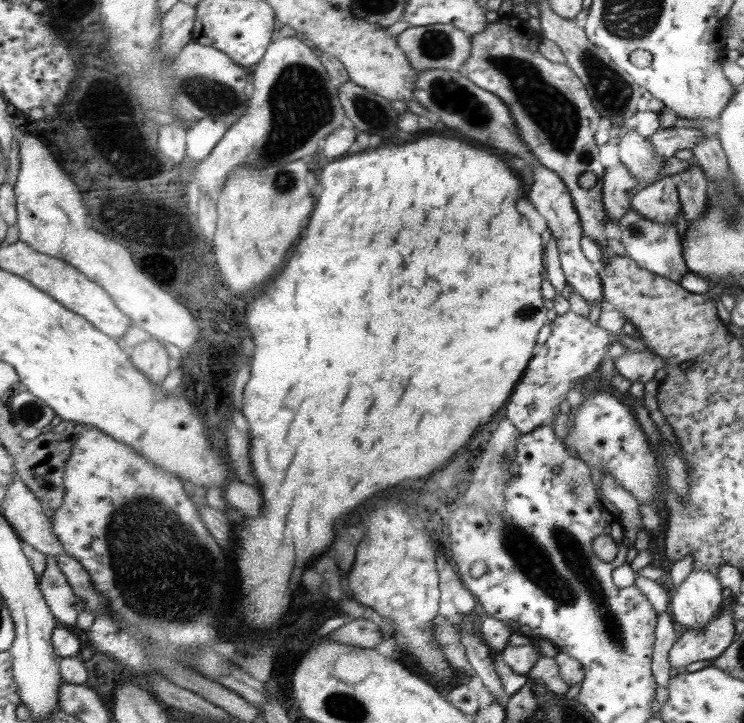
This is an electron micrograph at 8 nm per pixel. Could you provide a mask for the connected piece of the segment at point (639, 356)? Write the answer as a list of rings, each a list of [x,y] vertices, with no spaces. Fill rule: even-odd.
[[[626,350],[615,360],[616,370],[622,377],[634,382],[647,383],[664,372],[667,362],[649,350],[633,352]]]

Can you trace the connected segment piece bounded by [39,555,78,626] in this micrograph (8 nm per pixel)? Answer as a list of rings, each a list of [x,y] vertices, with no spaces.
[[[45,555],[45,557],[45,571],[39,578],[39,587],[42,591],[43,598],[48,604],[51,613],[56,617],[59,626],[76,625],[78,611],[74,607],[76,596],[74,596],[72,587],[68,584],[64,573],[61,571],[57,558],[54,555]]]

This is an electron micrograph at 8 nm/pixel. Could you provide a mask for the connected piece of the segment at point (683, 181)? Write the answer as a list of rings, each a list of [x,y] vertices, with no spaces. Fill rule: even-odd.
[[[692,165],[678,176],[681,178],[677,184],[681,211],[684,212],[684,220],[691,222],[691,220],[703,216],[707,210],[709,205],[709,178],[698,165]]]

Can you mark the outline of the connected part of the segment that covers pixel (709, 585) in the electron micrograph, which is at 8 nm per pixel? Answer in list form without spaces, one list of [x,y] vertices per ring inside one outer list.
[[[693,569],[680,587],[674,589],[674,596],[669,601],[669,609],[672,610],[676,624],[684,626],[686,631],[700,630],[718,616],[718,612],[722,608],[723,589],[716,574]]]

